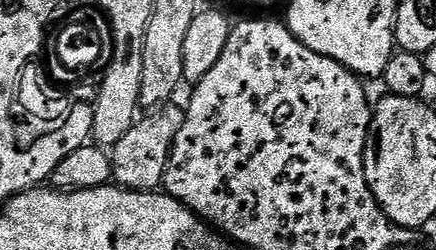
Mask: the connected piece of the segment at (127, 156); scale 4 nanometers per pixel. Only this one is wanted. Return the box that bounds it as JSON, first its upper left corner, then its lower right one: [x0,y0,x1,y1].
[110,104,185,192]

